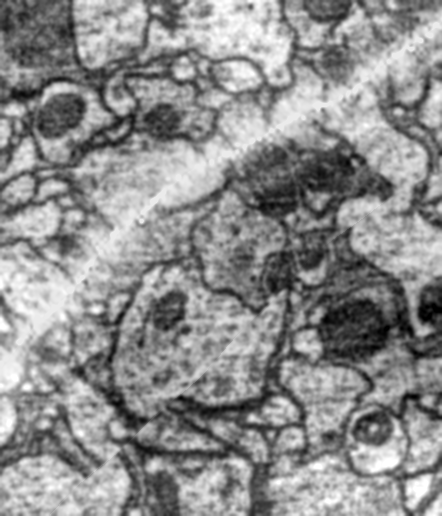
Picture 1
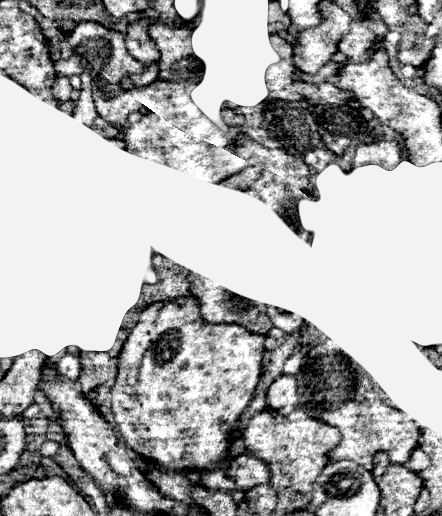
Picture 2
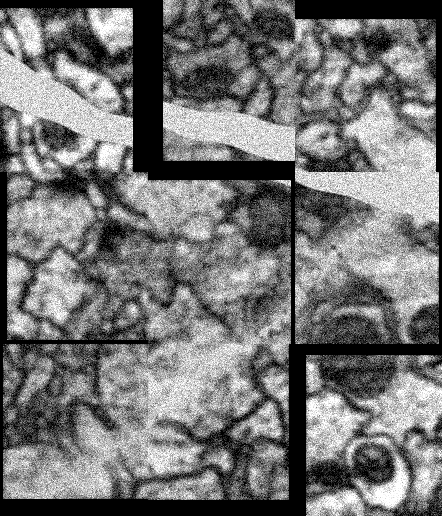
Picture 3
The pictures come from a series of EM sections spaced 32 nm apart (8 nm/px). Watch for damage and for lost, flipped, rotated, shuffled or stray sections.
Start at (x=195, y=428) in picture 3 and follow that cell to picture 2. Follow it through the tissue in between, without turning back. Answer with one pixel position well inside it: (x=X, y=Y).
(x=178, y=391)

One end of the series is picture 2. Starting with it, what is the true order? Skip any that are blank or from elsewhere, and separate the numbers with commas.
2, 1, 3

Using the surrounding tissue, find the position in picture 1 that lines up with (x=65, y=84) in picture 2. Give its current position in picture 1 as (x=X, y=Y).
(x=4, y=128)

